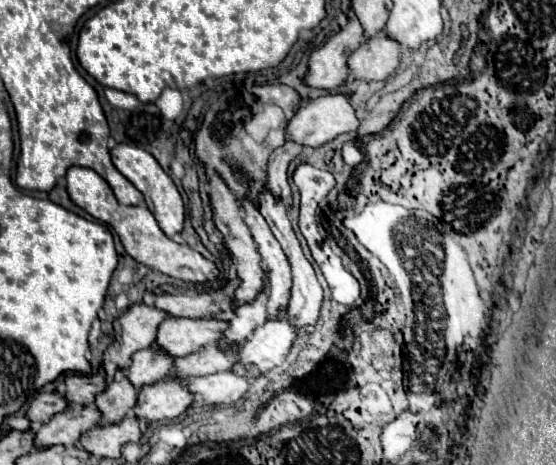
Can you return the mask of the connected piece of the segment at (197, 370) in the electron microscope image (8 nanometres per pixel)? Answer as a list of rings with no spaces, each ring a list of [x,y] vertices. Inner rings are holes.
[[[210,343],[206,347],[202,347],[200,351],[182,357],[182,359],[174,359],[174,367],[170,371],[170,375],[180,383],[186,385],[190,377],[200,377],[200,375],[212,375],[212,373],[220,373],[220,371],[228,371],[228,367],[238,359],[238,347],[230,349],[230,351],[220,351],[220,347],[216,343]]]

